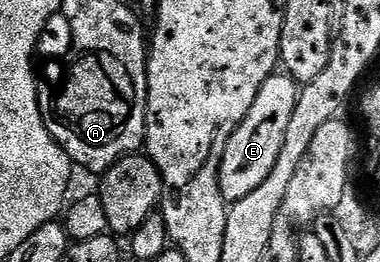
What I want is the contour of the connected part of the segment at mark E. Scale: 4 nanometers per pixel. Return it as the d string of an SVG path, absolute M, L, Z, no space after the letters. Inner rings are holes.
M289 75L269 77L260 87L256 95L256 103L248 111L248 115L236 127L232 139L228 139L228 147L224 151L224 159L220 163L220 187L222 197L228 203L244 199L251 191L256 191L264 179L276 167L276 159L280 159L280 151L284 147L284 135L288 131L288 123L292 123L292 113L296 111L299 82Z

